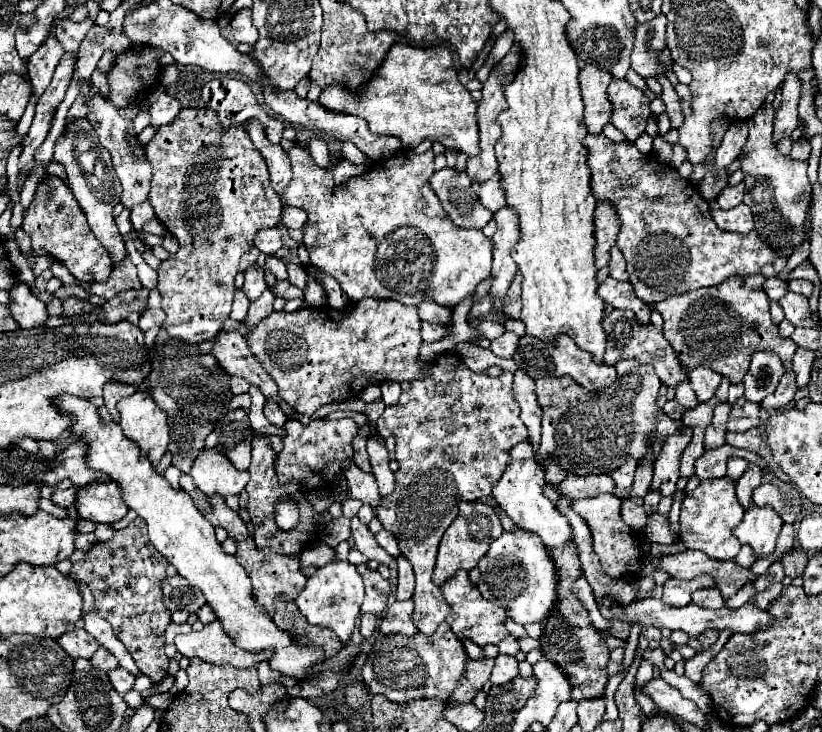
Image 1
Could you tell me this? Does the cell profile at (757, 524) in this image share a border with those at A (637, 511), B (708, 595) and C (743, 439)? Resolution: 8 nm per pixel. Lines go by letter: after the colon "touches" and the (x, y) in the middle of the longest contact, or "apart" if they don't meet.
A: apart
B: apart
C: apart

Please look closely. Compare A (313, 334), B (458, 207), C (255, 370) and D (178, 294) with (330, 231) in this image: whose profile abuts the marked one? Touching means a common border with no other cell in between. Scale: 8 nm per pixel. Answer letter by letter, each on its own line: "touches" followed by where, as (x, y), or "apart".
A: touches (385, 298)
B: touches (444, 208)
C: apart
D: touches (281, 201)

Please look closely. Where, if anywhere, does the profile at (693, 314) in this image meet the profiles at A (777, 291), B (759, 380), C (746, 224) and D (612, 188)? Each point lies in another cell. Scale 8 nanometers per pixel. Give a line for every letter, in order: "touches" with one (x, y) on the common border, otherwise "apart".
A: touches (764, 290)
B: touches (763, 350)
C: apart
D: touches (712, 286)

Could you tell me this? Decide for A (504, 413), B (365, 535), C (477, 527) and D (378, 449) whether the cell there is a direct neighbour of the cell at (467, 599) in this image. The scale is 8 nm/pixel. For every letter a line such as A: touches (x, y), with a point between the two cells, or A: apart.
A: touches (446, 603)
B: apart
C: touches (455, 575)
D: apart

